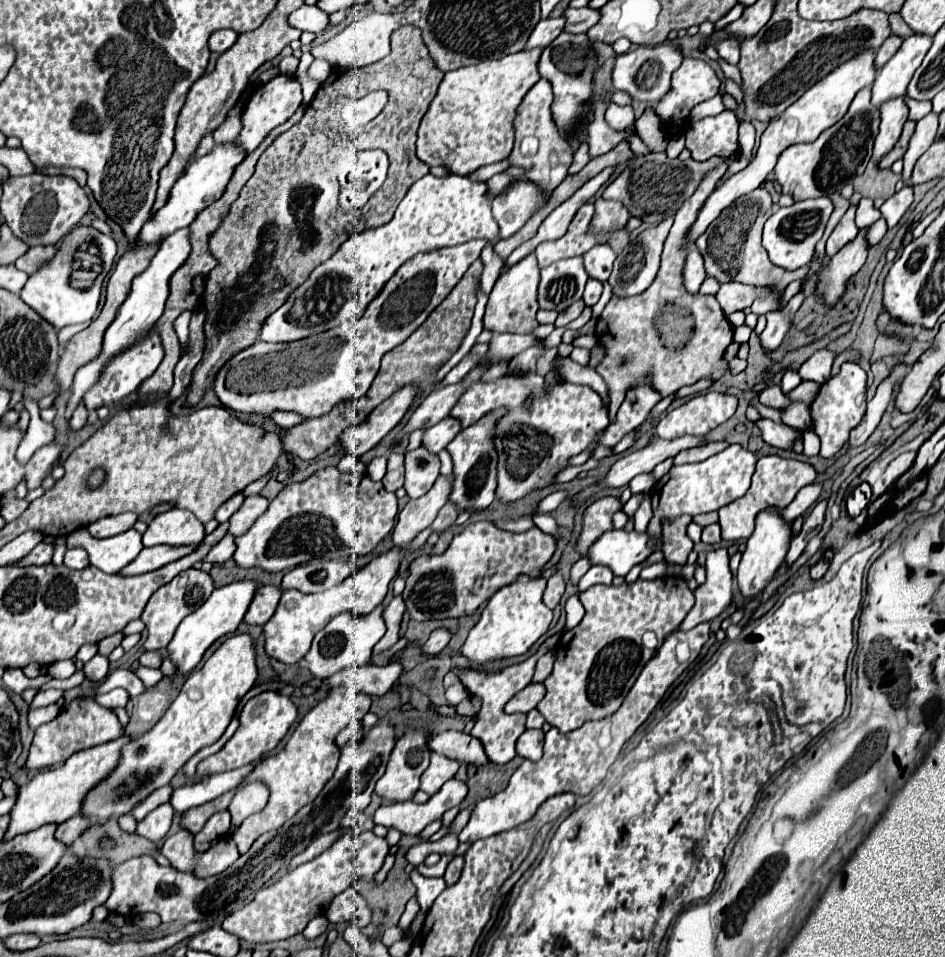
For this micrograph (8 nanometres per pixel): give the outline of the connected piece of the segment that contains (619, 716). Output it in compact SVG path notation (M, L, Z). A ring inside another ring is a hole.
M701 623L701 625L693 627L691 631L675 631L675 633L667 635L663 645L657 649L657 653L651 657L651 661L643 667L641 675L637 677L635 685L631 687L627 699L623 701L623 705L619 707L617 713L613 713L611 717L607 717L603 721L589 721L583 727L579 727L577 731L571 731L565 735L559 733L555 727L551 727L549 733L545 733L543 757L537 763L523 761L521 767L511 775L509 785L501 793L477 803L467 827L459 833L459 841L473 843L477 839L509 831L509 829L529 821L535 815L535 811L539 809L539 805L553 795L559 795L559 793L589 795L605 779L609 767L621 753L621 747L625 745L625 741L651 715L651 711L657 707L657 703L661 701L665 691L673 685L673 681L689 667L689 663L695 661L695 657L699 655L701 647L705 645L707 639L709 639L709 623ZM677 641L687 641L691 647L691 657L685 663L679 663L675 657Z

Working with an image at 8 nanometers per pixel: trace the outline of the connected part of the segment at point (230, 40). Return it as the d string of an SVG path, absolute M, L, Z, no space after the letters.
M221 29L221 31L215 31L213 35L211 35L211 39L209 39L209 47L211 47L211 51L215 51L215 53L225 53L233 43L237 41L237 33L235 31L231 31L231 29Z

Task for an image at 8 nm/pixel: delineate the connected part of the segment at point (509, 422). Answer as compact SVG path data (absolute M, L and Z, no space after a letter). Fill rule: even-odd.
M537 373L503 375L493 383L475 381L465 389L449 417L461 421L465 429L499 407L505 409L505 415L495 427L495 449L499 455L497 499L501 503L515 503L531 491L553 485L557 473L567 467L569 459L587 449L597 431L609 425L607 409L603 409L601 397L591 387L567 381L545 387L545 377ZM527 399L531 399L529 407L525 407Z

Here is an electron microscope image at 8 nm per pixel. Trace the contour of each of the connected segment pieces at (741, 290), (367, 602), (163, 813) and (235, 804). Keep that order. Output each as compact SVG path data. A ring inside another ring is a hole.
M725 283L725 285L721 285L721 289L715 297L717 297L723 313L731 315L733 311L749 309L753 299L757 299L759 295L765 295L765 291L755 289L751 285L741 285L741 283Z
M427 527L423 533L417 535L407 549L392 548L389 552L374 558L363 569L351 573L343 583L335 585L333 589L321 591L321 593L309 593L309 595L299 593L299 591L283 591L283 597L279 601L279 607L277 607L273 619L267 625L263 625L265 653L285 665L295 665L309 651L309 645L311 645L315 633L319 629L323 629L335 615L339 615L343 611L349 611L355 617L369 615L383 601L391 579L398 574L401 558L424 545L431 533L433 533L433 529Z
M169 803L165 805L159 805L153 813L149 813L143 821L139 821L139 827L137 827L137 833L153 843L159 843L169 827L171 827L171 821L173 821L173 807Z
M251 781L247 785L241 785L229 805L231 825L228 833L231 834L239 829L245 817L261 811L267 805L267 799L269 799L269 787L265 783Z

